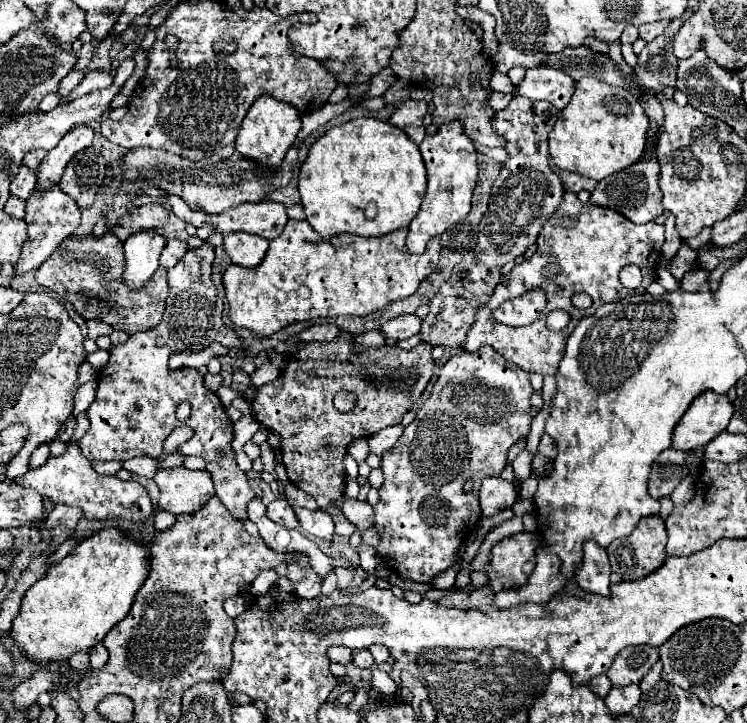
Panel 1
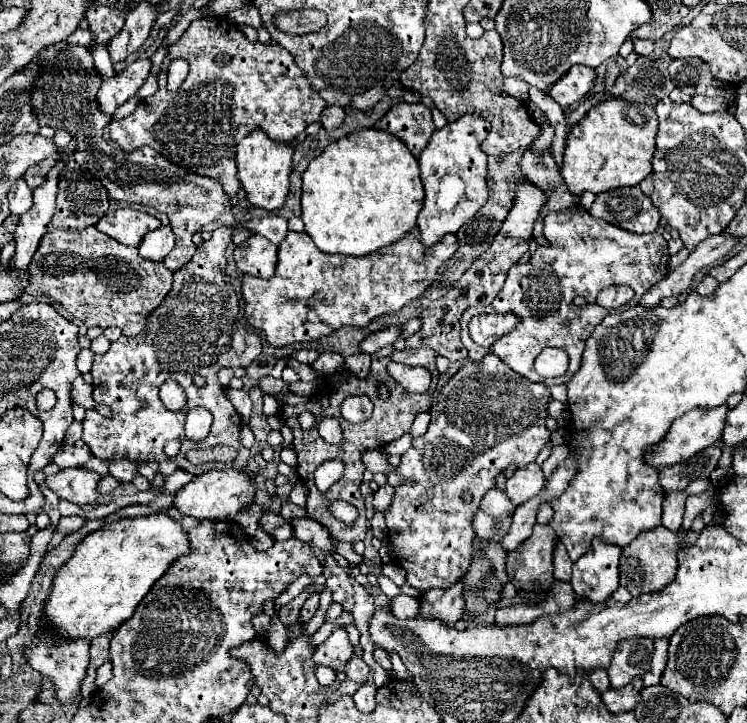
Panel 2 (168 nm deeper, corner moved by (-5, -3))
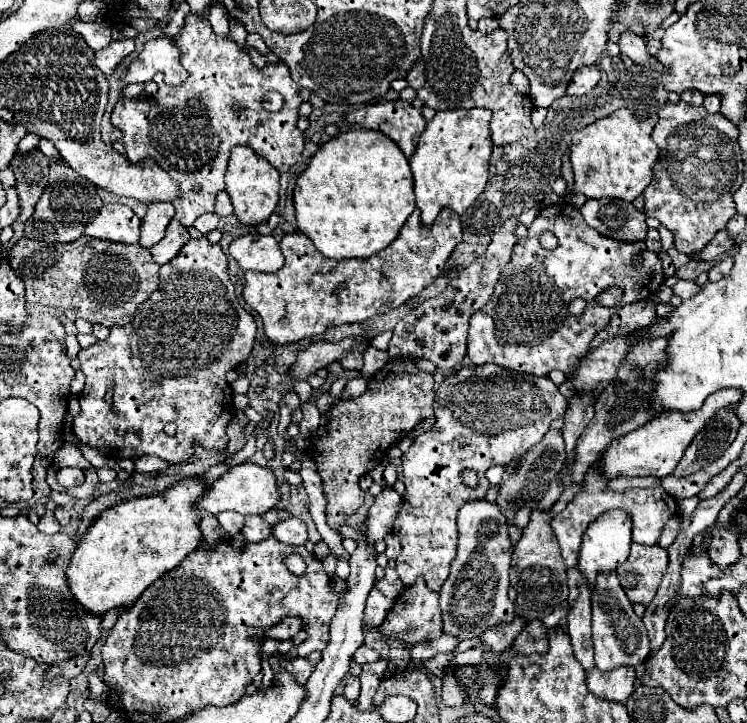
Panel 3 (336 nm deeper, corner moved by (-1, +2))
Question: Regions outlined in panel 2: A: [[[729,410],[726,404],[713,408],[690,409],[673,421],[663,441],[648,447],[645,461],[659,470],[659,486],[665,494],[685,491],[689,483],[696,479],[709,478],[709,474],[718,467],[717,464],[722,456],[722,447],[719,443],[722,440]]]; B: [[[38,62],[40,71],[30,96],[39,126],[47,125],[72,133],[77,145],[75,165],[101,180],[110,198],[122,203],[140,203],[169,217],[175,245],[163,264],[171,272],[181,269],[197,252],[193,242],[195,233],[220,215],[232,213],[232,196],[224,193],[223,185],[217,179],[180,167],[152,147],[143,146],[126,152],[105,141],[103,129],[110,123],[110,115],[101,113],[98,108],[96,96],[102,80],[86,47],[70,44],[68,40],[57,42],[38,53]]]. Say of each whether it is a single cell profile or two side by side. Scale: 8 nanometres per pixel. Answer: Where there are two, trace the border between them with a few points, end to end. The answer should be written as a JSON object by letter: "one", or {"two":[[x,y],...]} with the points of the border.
{"A":{"two":[[718,445],[714,443],[706,446],[693,456],[681,462],[665,465],[659,470]]},"B":"one"}

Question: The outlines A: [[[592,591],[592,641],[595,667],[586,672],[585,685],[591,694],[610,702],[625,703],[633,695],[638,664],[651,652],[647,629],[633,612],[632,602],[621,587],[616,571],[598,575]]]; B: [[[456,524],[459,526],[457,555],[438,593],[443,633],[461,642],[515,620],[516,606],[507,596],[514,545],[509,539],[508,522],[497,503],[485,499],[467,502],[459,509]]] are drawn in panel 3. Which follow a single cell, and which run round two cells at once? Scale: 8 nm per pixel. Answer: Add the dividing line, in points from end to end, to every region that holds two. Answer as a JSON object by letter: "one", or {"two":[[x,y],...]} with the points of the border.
{"A":{"two":[[595,667],[602,671],[611,670],[620,665],[634,667]]},"B":"one"}

